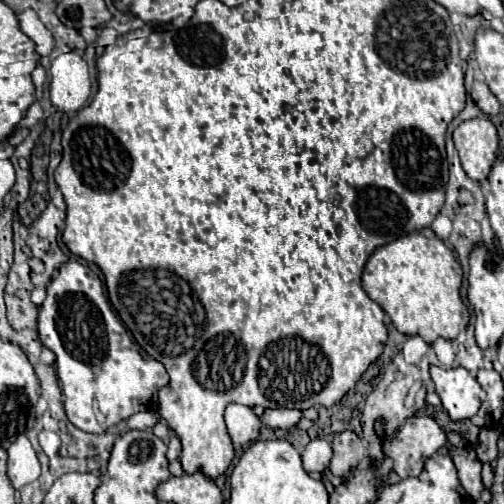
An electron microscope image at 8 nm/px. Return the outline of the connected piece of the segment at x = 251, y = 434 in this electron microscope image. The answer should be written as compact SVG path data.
M228 404L224 412L228 436L234 444L248 444L258 438L260 420L252 412L252 408L242 404Z

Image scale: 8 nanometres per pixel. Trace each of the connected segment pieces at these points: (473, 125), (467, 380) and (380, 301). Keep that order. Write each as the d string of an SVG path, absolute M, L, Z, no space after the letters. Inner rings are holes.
M486 116L472 118L462 122L454 130L452 138L460 154L464 172L472 180L478 180L478 182L486 180L498 154L496 126Z
M430 366L430 376L436 384L442 406L448 410L448 416L454 422L472 418L486 400L486 392L466 368L442 370L438 366Z
M418 230L378 248L362 274L364 292L390 316L400 334L422 336L434 344L436 338L454 340L468 326L470 312L460 298L462 268L452 250L430 230Z

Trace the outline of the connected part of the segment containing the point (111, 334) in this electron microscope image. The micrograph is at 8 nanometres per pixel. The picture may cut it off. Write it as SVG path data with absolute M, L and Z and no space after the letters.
M80 260L64 262L40 306L38 334L56 356L54 368L64 392L66 416L84 432L102 434L136 412L156 410L160 388L170 384L162 362L142 356L127 331L106 300L100 278Z

